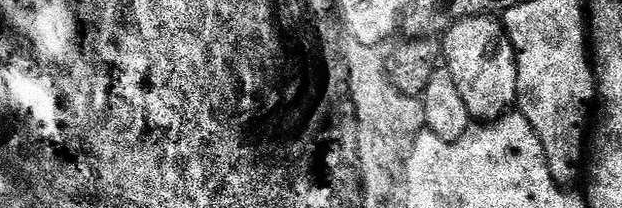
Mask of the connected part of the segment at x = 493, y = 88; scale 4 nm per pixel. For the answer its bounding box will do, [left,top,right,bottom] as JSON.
[441,16,518,122]

